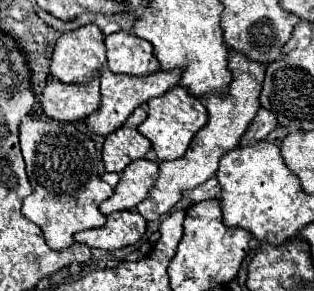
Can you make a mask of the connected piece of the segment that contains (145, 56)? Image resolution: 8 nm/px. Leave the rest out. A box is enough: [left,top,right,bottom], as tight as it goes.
[106,32,160,76]

